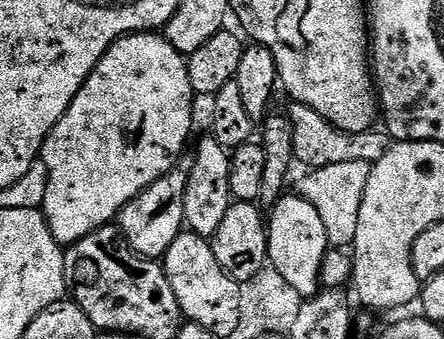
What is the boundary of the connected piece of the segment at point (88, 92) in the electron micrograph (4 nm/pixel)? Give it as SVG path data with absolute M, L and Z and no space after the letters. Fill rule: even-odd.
M136 32L129 36L123 36L116 40L111 48L97 62L97 66L89 74L89 78L81 86L81 90L73 98L69 110L53 126L53 130L47 135L43 144L41 159L48 170L48 186L45 191L44 202L41 207L43 216L47 219L49 230L57 243L64 246L76 244L81 238L93 234L99 228L106 228L118 217L120 210L125 207L134 196L141 194L153 182L157 182L165 173L176 167L179 155L191 136L191 111L195 108L197 97L189 82L189 70L187 61L182 52L177 51L168 41L166 35L155 32Z

